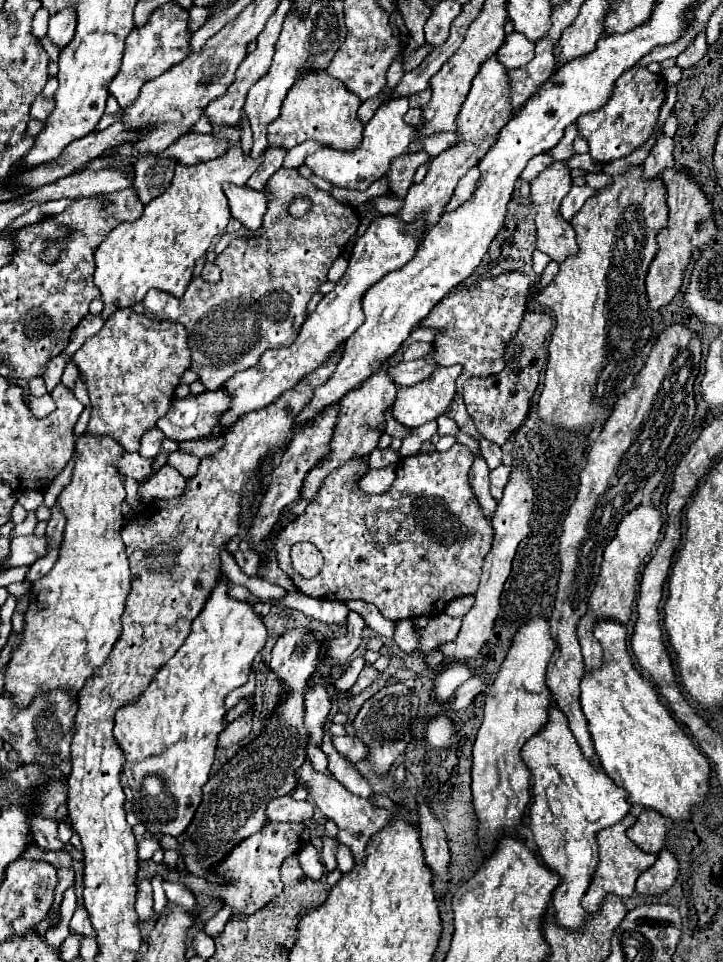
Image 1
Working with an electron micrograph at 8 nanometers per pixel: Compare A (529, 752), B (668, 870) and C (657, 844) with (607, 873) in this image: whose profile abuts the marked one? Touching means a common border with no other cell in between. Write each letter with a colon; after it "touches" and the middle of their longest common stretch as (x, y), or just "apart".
A: touches (597, 860)
B: touches (643, 872)
C: touches (634, 842)

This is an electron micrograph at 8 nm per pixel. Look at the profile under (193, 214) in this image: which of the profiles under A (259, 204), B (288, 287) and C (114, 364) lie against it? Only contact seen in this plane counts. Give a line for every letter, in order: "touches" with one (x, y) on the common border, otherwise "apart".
A: touches (226, 195)
B: touches (168, 292)
C: touches (116, 310)

